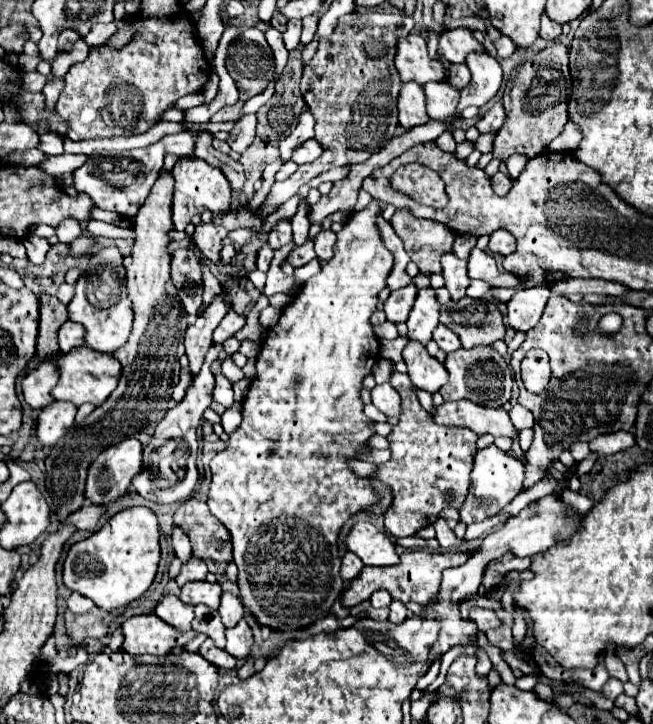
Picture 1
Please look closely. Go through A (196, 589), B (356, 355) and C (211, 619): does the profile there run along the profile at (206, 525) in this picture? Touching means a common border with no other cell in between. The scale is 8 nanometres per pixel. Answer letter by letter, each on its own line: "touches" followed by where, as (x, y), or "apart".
A: apart
B: touches (222, 524)
C: apart

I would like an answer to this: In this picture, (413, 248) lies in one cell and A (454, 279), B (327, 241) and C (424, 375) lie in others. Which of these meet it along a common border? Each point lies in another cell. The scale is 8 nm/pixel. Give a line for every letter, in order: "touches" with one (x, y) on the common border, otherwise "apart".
A: touches (439, 260)
B: apart
C: apart

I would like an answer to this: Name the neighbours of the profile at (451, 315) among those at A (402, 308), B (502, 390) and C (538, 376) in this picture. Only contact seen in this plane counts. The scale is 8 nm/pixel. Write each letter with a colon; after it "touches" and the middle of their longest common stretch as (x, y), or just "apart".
A: apart
B: touches (476, 347)
C: apart

